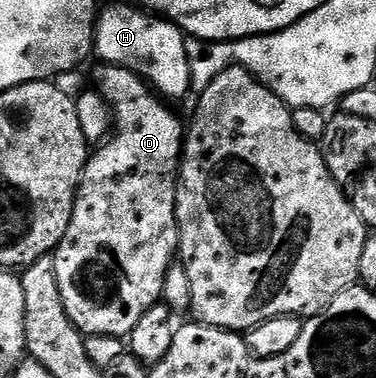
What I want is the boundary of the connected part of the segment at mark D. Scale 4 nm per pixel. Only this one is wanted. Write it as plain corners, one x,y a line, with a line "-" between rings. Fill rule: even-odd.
101,64
98,72
91,76
97,85
96,91
105,99
111,113
111,132
108,137
90,155
85,163
85,169
81,175
81,184
77,188
75,206
71,214
71,226
67,226
67,234
63,234
63,242
59,242
57,251
52,253
55,262
55,278
59,278
59,294
63,294
63,306
71,318
71,322
85,336
98,336
107,334
108,336
128,337
131,330
135,330
135,322
147,314
161,300
163,290
163,278
167,278
167,270
175,262
178,255
177,243
179,242
179,230
177,229
177,174
181,166
181,149
183,147
183,120
177,116
172,116
163,103
162,97
158,96
141,77
136,76
131,70
120,68
114,64

